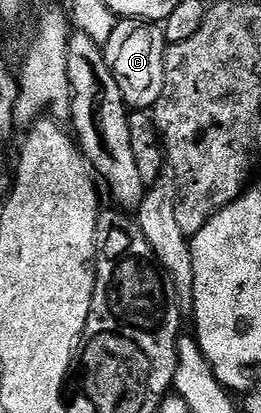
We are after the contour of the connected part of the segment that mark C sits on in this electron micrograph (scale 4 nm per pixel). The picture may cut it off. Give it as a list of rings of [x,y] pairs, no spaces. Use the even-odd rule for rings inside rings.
[[[121,18],[111,31],[111,38],[103,47],[105,61],[130,109],[152,110],[159,102],[163,94],[166,47],[165,29],[157,22]]]

